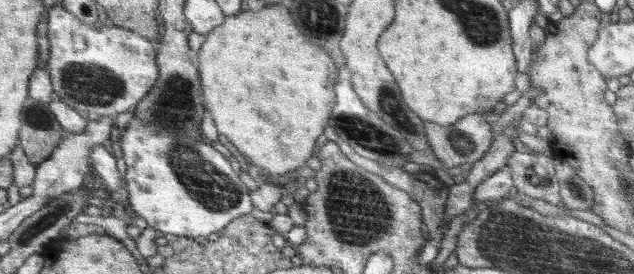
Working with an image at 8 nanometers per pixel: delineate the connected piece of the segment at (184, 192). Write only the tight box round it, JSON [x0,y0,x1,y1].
[121,118,254,238]

